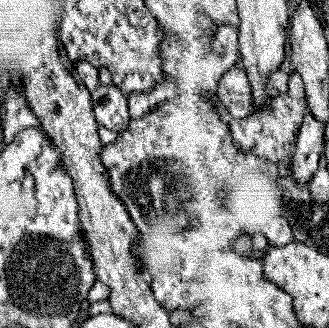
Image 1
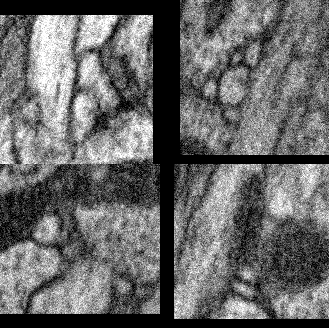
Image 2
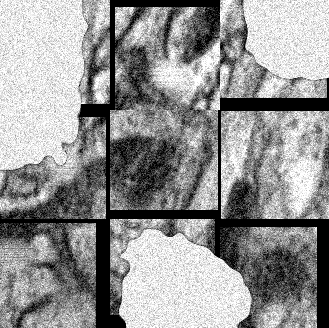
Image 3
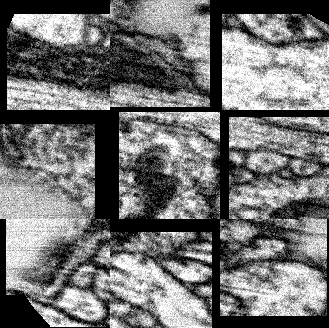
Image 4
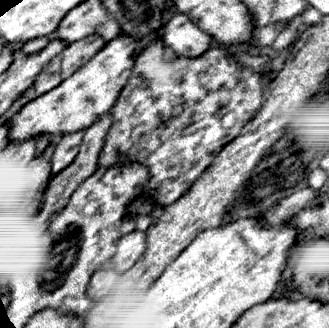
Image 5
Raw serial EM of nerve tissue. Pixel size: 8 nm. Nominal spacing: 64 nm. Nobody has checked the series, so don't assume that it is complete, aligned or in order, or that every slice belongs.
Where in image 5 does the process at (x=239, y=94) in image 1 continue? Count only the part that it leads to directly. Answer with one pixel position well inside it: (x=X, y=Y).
(x=65, y=150)

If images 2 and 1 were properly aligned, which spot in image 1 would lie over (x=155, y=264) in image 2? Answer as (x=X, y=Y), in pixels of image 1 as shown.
(x=169, y=290)

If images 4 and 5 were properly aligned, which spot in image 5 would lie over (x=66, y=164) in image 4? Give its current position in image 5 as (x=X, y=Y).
(x=217, y=98)

